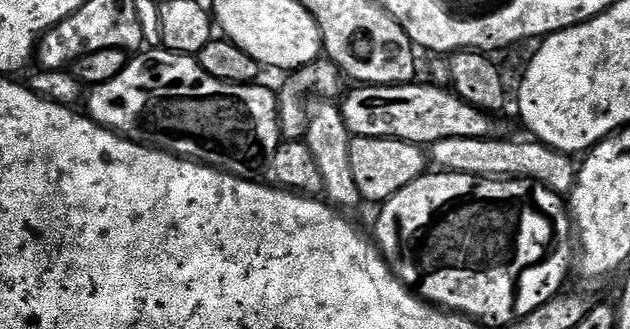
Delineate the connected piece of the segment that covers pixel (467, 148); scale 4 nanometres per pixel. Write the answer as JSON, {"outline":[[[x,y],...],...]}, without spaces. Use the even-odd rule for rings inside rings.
{"outline":[[[486,137],[484,139],[450,138],[447,169],[453,172],[472,173],[477,176],[495,178],[523,178],[540,181],[558,195],[566,196],[574,185],[577,165],[567,153],[558,152],[535,140],[518,142],[503,138]]]}

